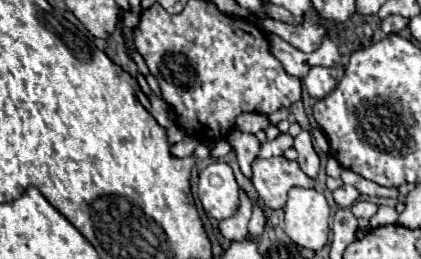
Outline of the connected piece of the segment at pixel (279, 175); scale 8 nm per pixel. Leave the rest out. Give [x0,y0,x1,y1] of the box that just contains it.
[251,157,315,209]

